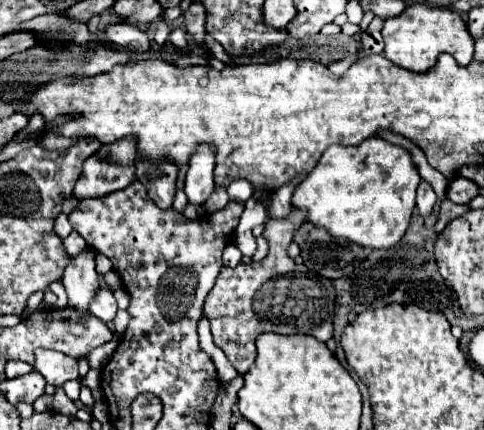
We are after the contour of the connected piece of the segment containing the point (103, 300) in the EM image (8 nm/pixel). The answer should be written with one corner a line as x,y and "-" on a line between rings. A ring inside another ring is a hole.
100,289
96,299
90,303
90,313
96,315
100,321
110,323
110,321
114,321
116,311
118,311
118,307
116,307
116,299
114,299
112,291

